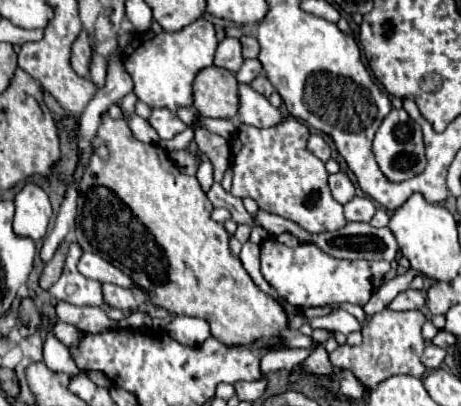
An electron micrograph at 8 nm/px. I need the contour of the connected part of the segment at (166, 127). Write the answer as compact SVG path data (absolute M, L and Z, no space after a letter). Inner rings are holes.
M152 109L148 123L156 129L160 139L172 139L176 133L182 133L186 125L176 117L176 113L168 109Z

